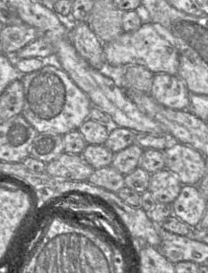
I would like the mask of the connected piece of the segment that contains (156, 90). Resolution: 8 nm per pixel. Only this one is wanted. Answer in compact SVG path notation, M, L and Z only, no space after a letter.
M154 74L149 95L157 103L171 109L186 110L190 105L190 92L178 76Z

